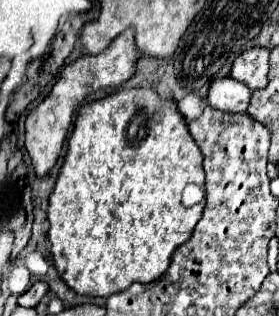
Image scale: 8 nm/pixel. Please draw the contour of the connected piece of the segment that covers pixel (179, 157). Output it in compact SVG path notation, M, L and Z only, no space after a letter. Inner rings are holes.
M138 87L138 89L128 89L128 91L118 91L108 95L106 99L100 101L92 101L88 105L84 105L78 113L74 131L68 139L68 151L64 157L64 163L58 171L58 179L54 185L54 191L50 195L48 201L48 241L52 245L52 257L54 257L54 267L58 269L60 277L64 279L64 283L80 293L80 295L92 295L92 297L110 297L114 293L120 293L124 289L128 289L132 283L140 281L140 283L150 283L154 279L158 279L170 265L170 255L174 253L176 247L180 247L182 243L188 241L188 237L194 231L194 225L198 223L198 219L202 217L202 203L194 205L194 207L184 207L180 201L182 189L188 183L200 183L204 185L204 169L202 169L202 157L200 157L200 149L196 149L196 141L192 141L186 121L184 117L178 113L176 105L172 99L164 101L158 97L158 93L152 87Z

